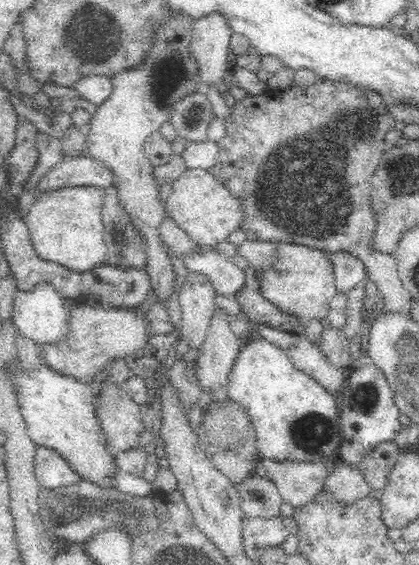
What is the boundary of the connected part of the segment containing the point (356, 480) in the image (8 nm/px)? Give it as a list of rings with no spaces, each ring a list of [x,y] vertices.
[[[341,460],[330,466],[325,485],[332,490],[334,498],[342,499],[342,502],[367,497],[372,489],[360,468]]]

